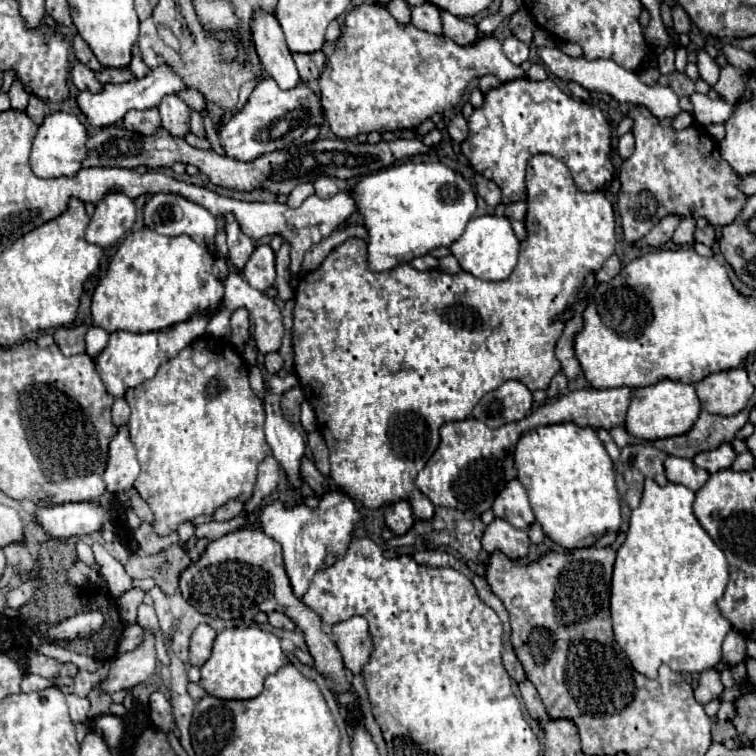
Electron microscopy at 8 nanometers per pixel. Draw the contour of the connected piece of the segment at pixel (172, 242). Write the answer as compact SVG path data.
M148 226L130 232L122 244L118 246L116 254L110 260L106 274L100 278L98 286L92 294L92 322L108 332L126 330L126 332L152 332L160 330L178 322L188 320L194 314L214 312L220 308L224 298L224 286L220 280L212 276L214 254L208 248L200 248L190 236L164 236Z

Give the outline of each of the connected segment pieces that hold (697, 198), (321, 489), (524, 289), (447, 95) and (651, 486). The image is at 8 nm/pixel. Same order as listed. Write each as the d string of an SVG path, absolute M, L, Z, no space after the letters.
M634 106L628 116L634 120L632 134L636 140L634 154L622 162L620 166L620 192L618 192L618 214L622 218L624 242L634 244L644 234L648 234L658 220L664 216L680 216L680 218L706 218L710 224L704 229L697 228L694 233L695 242L714 246L716 244L716 226L730 224L742 210L748 196L740 190L740 176L730 168L726 160L722 160L718 152L716 140L702 126L688 126L684 130L674 130L672 126L662 126L660 120L646 108Z
M302 458L302 462L300 462L300 474L310 484L310 488L316 492L316 496L322 496L328 490L326 478L316 470L316 466L314 466L312 460Z
M538 154L528 162L528 174L526 174L526 186L528 186L528 212L526 212L526 230L528 238L520 246L520 258L516 268L506 280L488 282L480 280L468 272L458 274L446 274L438 270L426 270L420 272L412 268L410 264L400 264L390 272L382 272L380 276L374 276L368 268L366 260L366 242L362 238L348 238L344 244L336 246L326 260L320 264L320 268L304 274L296 288L296 306L294 306L294 326L292 326L292 348L294 348L294 368L296 376L300 380L300 388L306 394L306 400L312 404L318 420L318 432L322 434L328 450L330 450L330 478L336 486L342 486L358 504L366 508L380 508L384 504L392 504L396 500L408 500L414 508L416 520L432 520L436 506L424 496L414 480L416 474L424 468L428 458L434 454L440 436L438 430L446 422L464 420L472 414L472 408L478 404L478 400L496 390L506 380L518 380L528 390L546 390L550 380L560 372L560 362L554 354L556 342L562 336L562 330L566 322L558 320L558 316L574 306L574 300L578 292L582 290L582 284L588 274L596 274L602 264L614 254L616 236L614 236L614 208L604 198L602 192L580 192L576 184L572 182L572 176L566 168L566 164L554 156Z
M378 2L362 4L348 12L336 50L326 64L326 70L318 78L320 102L324 108L324 118L338 138L356 138L358 134L370 132L384 134L396 130L416 130L436 112L456 108L470 80L486 74L494 74L500 82L508 82L524 76L524 70L506 58L502 52L502 42L496 36L482 36L474 44L458 46L446 36L436 36L418 30L412 24L408 26L396 22L396 18Z
M646 478L642 502L632 510L626 540L616 552L610 594L614 638L630 658L634 670L646 678L656 678L660 664L688 674L714 668L722 660L722 642L732 630L732 624L720 614L716 606L728 584L728 562L724 552L696 520L692 502L694 492L690 488L672 482L658 486L652 478Z

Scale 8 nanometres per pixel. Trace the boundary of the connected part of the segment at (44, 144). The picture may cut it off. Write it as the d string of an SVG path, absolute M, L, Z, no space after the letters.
M54 112L50 116L46 116L44 124L40 126L34 146L32 146L32 154L30 154L30 166L32 172L38 178L60 178L60 176L74 176L80 168L84 158L88 156L88 132L86 126L72 114L64 114L64 112Z

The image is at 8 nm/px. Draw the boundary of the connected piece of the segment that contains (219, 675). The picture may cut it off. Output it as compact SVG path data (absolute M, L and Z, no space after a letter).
M259 626L234 627L216 636L212 656L200 668L202 678L198 684L216 698L248 700L248 698L256 698L264 688L264 678L276 672L286 662L288 662L286 654L282 652L280 638L276 634L268 630L260 630Z

